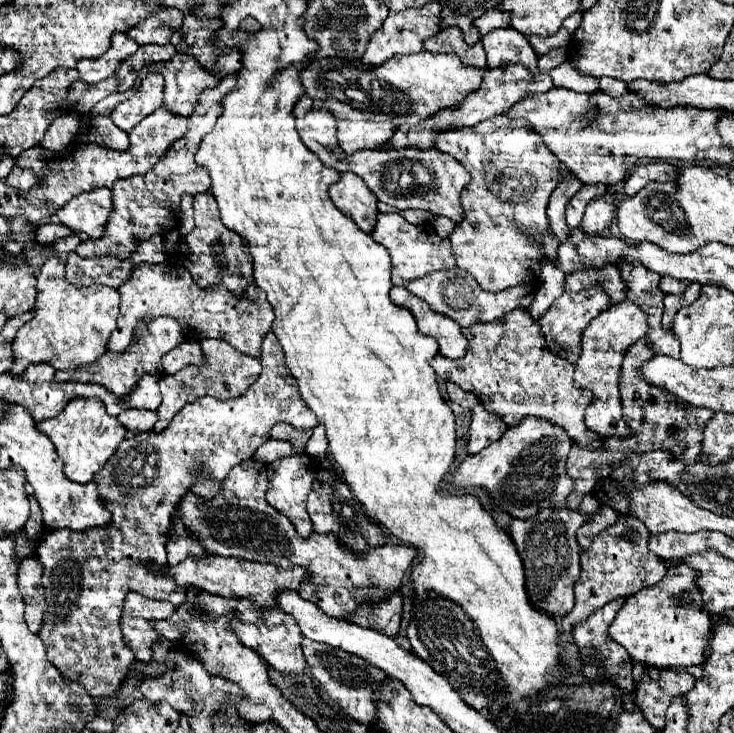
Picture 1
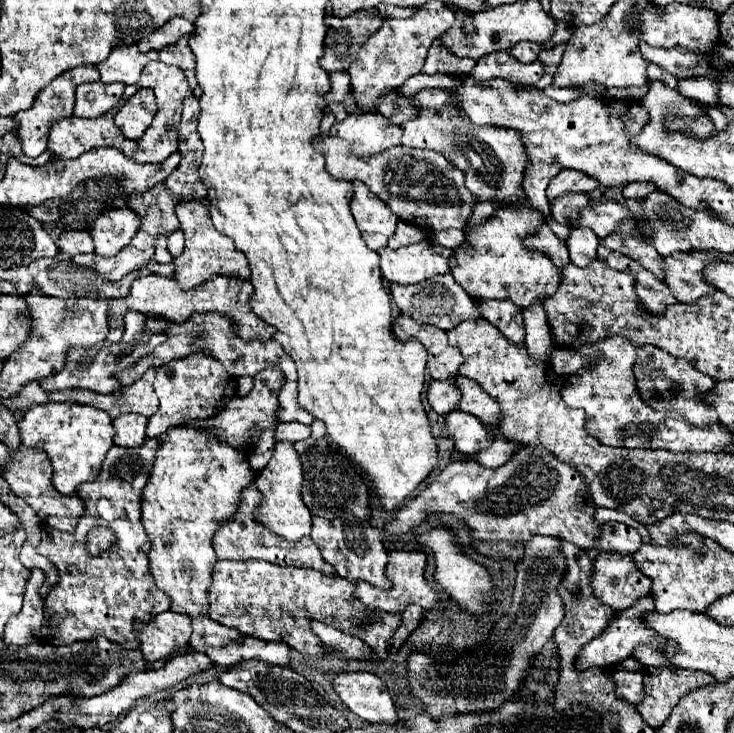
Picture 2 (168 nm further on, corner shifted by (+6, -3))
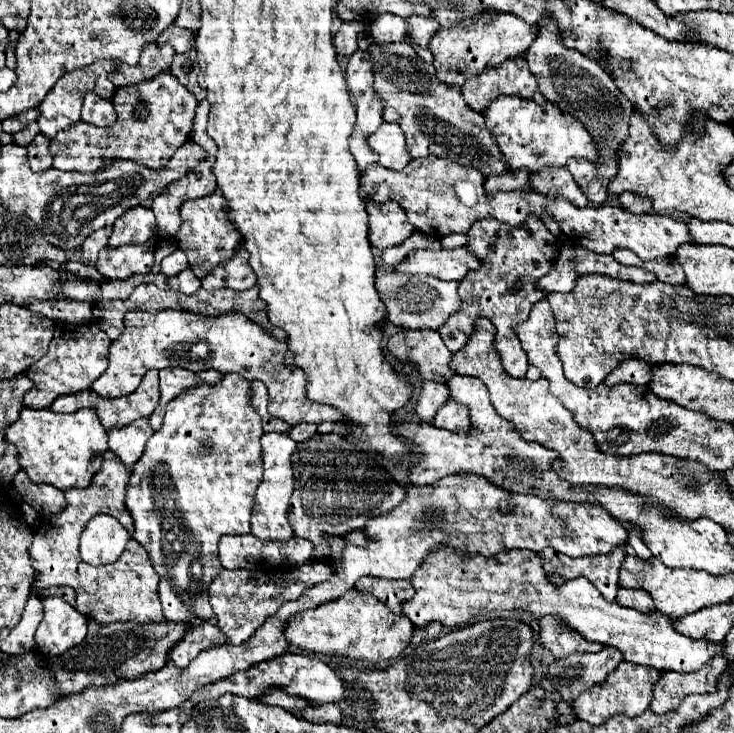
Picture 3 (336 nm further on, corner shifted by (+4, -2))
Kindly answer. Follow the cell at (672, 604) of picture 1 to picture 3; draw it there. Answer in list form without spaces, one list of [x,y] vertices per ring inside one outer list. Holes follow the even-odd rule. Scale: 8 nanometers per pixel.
[[[605,646],[599,654],[569,654],[567,658],[553,660],[547,666],[547,672],[545,672],[543,680],[539,682],[539,686],[543,688],[547,700],[557,704],[557,698],[561,698],[563,702],[571,704],[575,698],[579,698],[581,692],[585,692],[585,690],[589,690],[589,688],[593,688],[597,684],[603,684],[605,676],[611,670],[615,670],[615,666],[619,662],[621,662],[621,654],[613,646]]]

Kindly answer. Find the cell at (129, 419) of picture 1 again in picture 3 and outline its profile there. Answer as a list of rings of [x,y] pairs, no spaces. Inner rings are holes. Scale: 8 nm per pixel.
[[[139,418],[123,428],[115,428],[109,432],[109,448],[119,456],[119,460],[131,468],[145,450],[147,440],[151,438],[153,430],[147,418]]]

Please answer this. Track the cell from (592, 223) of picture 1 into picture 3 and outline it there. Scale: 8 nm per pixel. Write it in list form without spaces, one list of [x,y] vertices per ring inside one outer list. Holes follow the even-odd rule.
[[[573,246],[563,248],[559,252],[559,258],[557,258],[555,266],[551,268],[551,272],[547,276],[539,278],[535,282],[535,288],[543,290],[543,292],[569,292],[577,280],[577,274],[571,266],[571,254],[575,254]]]

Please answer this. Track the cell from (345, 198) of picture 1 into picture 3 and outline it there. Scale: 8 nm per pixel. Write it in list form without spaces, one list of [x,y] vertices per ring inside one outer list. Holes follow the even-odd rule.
[[[367,202],[367,214],[369,242],[379,250],[399,246],[415,232],[415,226],[407,222],[407,214],[403,212],[403,208],[395,202],[387,202],[383,206],[373,206],[373,202]]]

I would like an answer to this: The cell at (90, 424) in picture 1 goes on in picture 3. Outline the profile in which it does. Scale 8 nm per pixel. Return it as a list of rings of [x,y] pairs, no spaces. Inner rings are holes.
[[[23,408],[19,420],[5,430],[5,440],[17,448],[21,470],[27,472],[35,484],[51,484],[59,490],[87,488],[95,470],[103,462],[107,446],[107,432],[91,408],[83,408],[73,414],[57,414],[53,410]]]

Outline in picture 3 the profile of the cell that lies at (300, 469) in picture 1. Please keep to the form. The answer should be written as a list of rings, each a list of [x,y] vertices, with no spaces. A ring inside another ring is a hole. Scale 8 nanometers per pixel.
[[[265,434],[261,438],[261,450],[263,450],[263,456],[261,456],[263,480],[255,496],[255,510],[251,516],[251,534],[255,534],[261,540],[289,540],[291,526],[287,522],[287,510],[289,510],[289,498],[295,488],[293,468],[291,468],[291,454],[295,450],[295,442],[287,438],[287,434]]]

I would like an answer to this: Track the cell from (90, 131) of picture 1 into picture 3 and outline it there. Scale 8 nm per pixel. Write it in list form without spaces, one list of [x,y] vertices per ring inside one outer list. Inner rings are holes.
[[[169,72],[159,74],[159,78],[153,78],[151,82],[141,82],[139,86],[119,88],[117,94],[115,94],[117,122],[111,128],[97,128],[97,126],[87,126],[86,122],[76,122],[75,126],[71,126],[69,130],[59,132],[51,140],[51,146],[49,146],[51,154],[53,154],[53,168],[63,170],[63,172],[77,170],[81,174],[93,174],[93,172],[99,172],[99,170],[107,168],[109,160],[131,160],[131,162],[137,162],[141,166],[159,170],[159,168],[167,166],[167,162],[173,158],[175,150],[185,142],[187,134],[191,132],[191,122],[195,118],[195,108],[197,108],[195,96],[189,94],[187,88],[177,84],[175,78],[171,78]],[[139,102],[147,106],[147,118],[135,118],[135,106]]]

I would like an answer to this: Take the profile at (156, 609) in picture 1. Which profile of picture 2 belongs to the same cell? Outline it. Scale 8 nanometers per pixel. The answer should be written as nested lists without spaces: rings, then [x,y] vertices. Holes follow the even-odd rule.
[[[165,611],[155,615],[148,623],[136,621],[141,628],[138,632],[143,657],[147,661],[157,661],[167,657],[177,647],[187,647],[191,635],[191,619],[181,613]]]

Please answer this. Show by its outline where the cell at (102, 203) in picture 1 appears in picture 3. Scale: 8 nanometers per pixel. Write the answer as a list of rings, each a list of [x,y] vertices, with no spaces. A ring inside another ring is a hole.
[[[135,206],[123,214],[113,226],[113,236],[109,238],[109,246],[117,248],[123,244],[145,244],[147,240],[155,238],[155,216],[151,208]]]

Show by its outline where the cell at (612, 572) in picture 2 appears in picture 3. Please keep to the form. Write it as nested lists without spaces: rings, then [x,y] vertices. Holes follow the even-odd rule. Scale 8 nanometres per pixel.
[[[619,590],[615,600],[625,608],[635,608],[643,614],[653,614],[651,610],[655,610],[655,604],[651,602],[651,596],[643,594],[643,590]]]

